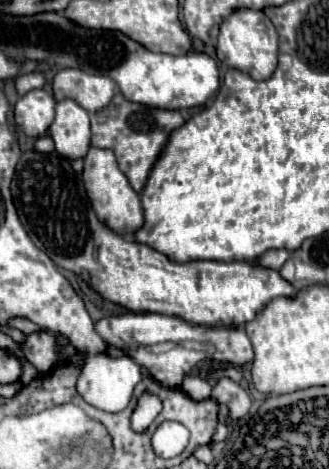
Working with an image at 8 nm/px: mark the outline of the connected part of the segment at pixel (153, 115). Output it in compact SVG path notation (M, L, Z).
M119 91L115 93L111 101L111 109L101 109L97 113L91 113L91 145L99 149L109 149L115 153L117 163L121 171L127 175L131 187L141 193L145 189L147 177L157 163L159 155L163 153L171 131L181 127L185 123L183 115L179 111L165 111L165 109L153 109L145 105L137 105L127 101Z

